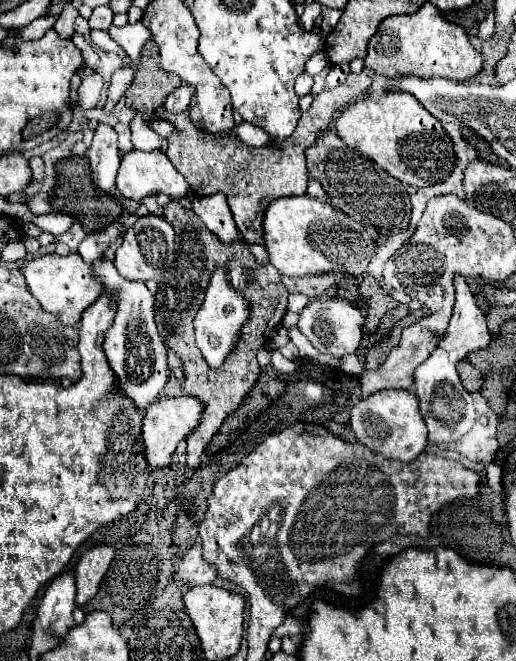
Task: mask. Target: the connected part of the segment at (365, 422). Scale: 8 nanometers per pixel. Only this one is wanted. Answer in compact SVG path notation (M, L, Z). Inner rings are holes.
M377 391L361 399L361 403L351 409L349 423L359 443L387 459L413 461L427 445L427 427L411 391Z

